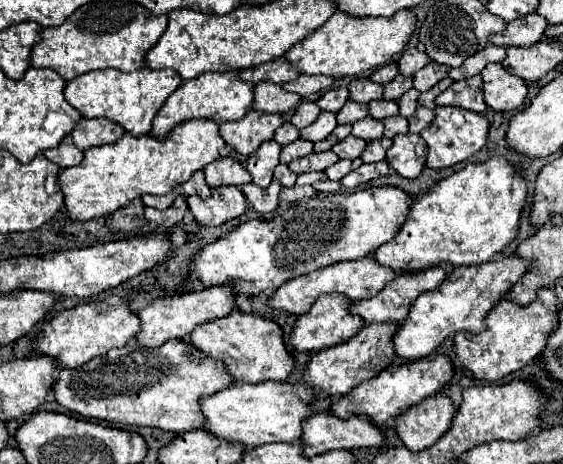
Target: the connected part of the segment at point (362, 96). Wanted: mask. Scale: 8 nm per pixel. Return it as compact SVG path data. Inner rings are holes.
M354 78L348 84L350 90L350 100L354 102L372 102L372 100L380 100L382 98L382 86L368 80L368 78Z

